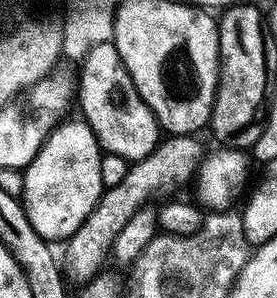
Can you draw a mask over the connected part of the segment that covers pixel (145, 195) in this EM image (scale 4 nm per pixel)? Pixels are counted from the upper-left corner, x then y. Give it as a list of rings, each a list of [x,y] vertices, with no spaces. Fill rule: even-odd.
[[[169,135],[162,138],[157,148],[147,153],[147,157],[128,164],[126,176],[119,185],[111,185],[102,190],[95,209],[91,209],[83,225],[79,225],[79,229],[75,229],[75,233],[67,240],[69,248],[65,251],[65,259],[63,255],[63,263],[70,280],[88,281],[102,270],[101,265],[107,259],[114,239],[138,210],[153,201],[149,199],[163,194],[164,191],[185,187],[188,183],[190,186],[196,180],[202,160],[207,155],[207,149],[199,140],[200,138],[192,135]]]

